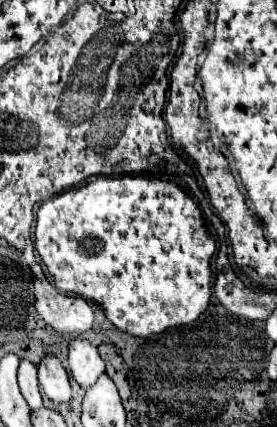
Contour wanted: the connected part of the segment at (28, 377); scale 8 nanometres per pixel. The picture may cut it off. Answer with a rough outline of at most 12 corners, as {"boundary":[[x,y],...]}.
{"boundary":[[20,361],[18,383],[32,411],[42,409],[36,367]]}

